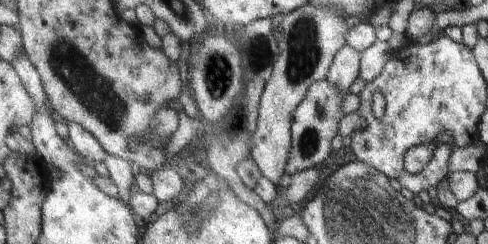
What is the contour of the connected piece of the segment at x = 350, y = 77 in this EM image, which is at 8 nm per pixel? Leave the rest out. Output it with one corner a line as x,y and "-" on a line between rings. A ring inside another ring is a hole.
344,46
330,66
330,74
326,80
338,86
343,93
348,93
354,82
360,78
360,62
362,62
362,52
354,50
352,46

